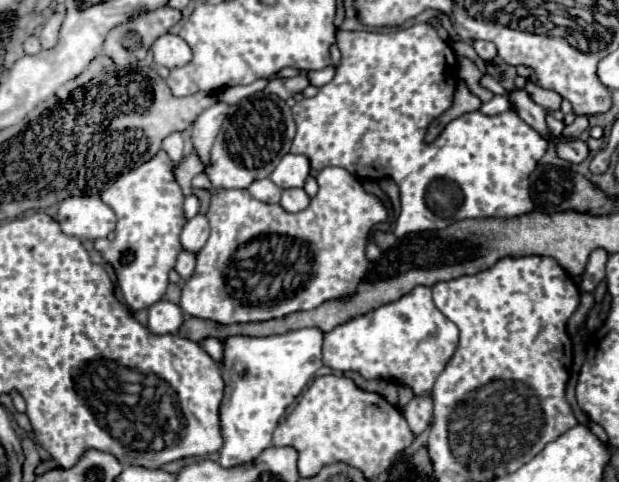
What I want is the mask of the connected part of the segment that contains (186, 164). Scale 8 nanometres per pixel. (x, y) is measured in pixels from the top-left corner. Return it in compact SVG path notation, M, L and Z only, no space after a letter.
M190 152L178 166L176 166L176 180L182 186L184 196L192 194L192 178L204 170L204 164L196 152Z

